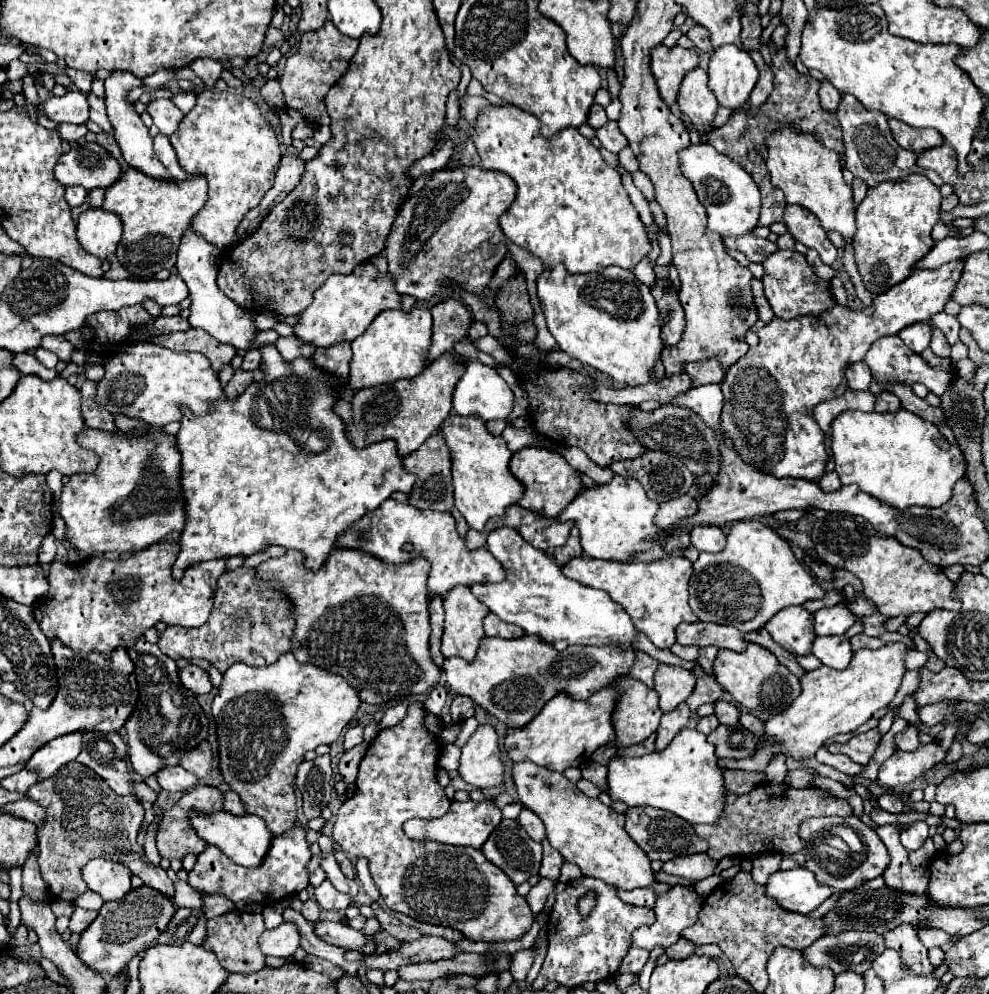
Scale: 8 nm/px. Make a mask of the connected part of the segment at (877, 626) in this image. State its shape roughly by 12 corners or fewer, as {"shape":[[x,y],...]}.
{"shape":[[880,612],[872,616],[856,616],[864,624],[866,636],[880,636],[886,632],[886,616]]}

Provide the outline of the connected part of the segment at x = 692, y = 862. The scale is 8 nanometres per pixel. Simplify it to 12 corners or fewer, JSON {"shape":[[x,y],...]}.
{"shape":[[708,854],[678,856],[662,864],[666,874],[690,882],[708,878],[716,862]]}

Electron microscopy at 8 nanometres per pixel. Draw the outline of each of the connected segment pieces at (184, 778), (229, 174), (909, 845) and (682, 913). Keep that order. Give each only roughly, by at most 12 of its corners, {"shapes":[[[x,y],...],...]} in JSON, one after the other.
{"shapes":[[[166,766],[156,772],[160,788],[186,792],[196,776],[182,766]],[[204,90],[170,136],[208,180],[192,228],[222,250],[274,184],[278,138],[252,100]],[[914,822],[900,834],[900,844],[916,852],[928,838],[928,824]],[[672,886],[654,904],[656,922],[634,930],[634,946],[678,942],[698,920],[694,886]]]}

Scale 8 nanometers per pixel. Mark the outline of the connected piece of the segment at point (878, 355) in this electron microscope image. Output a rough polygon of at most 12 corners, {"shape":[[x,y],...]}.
{"shape":[[898,336],[872,344],[864,362],[880,386],[924,384],[942,396],[954,372],[930,368]]}

